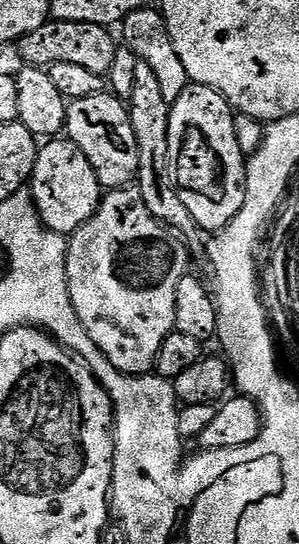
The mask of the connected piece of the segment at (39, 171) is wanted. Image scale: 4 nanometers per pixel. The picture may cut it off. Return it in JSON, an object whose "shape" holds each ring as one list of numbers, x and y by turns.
{"shape":[[57,136,45,141,36,151,30,193,32,202,46,225,54,232,70,236,75,230,82,228,86,220,96,215,96,210,100,207,102,187,82,148,68,141,67,137]]}

